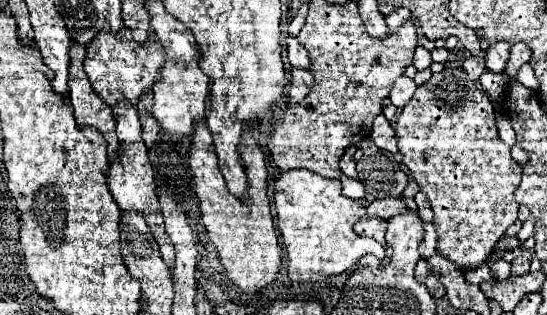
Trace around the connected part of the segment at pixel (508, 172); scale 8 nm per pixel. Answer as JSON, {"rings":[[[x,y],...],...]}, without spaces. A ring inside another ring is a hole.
{"rings":[[[445,68],[415,90],[413,100],[401,110],[395,132],[403,164],[419,184],[419,192],[427,196],[435,214],[437,252],[449,258],[461,272],[481,266],[491,256],[497,240],[517,220],[519,204],[513,194],[521,182],[521,166],[511,158],[509,146],[499,138],[493,100],[481,82],[471,82],[461,68]]]}

